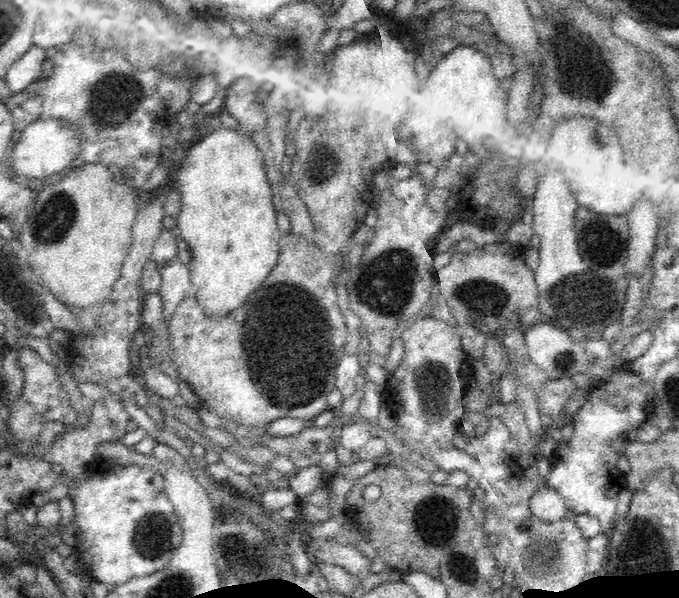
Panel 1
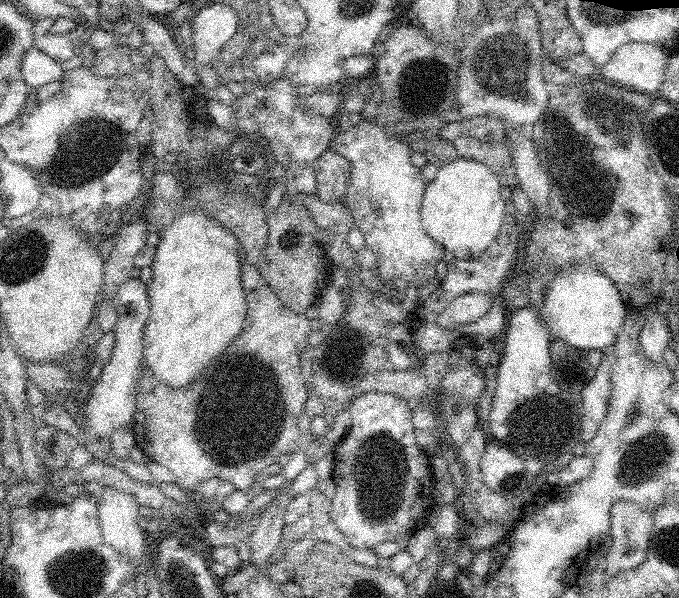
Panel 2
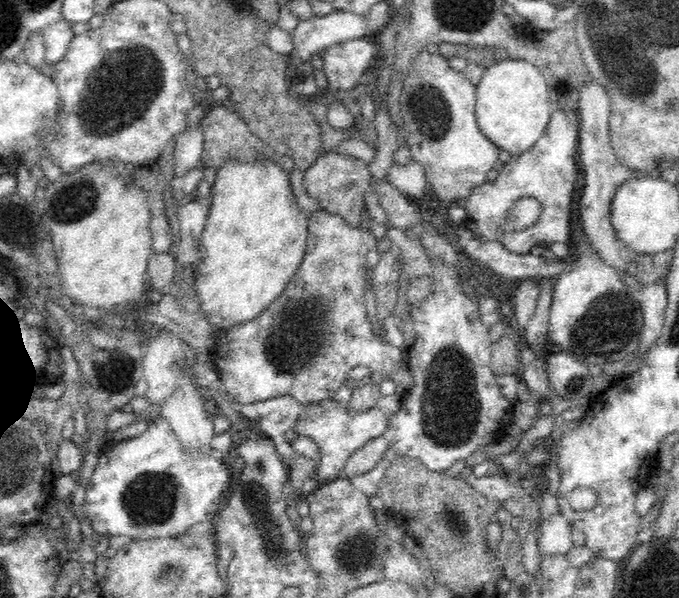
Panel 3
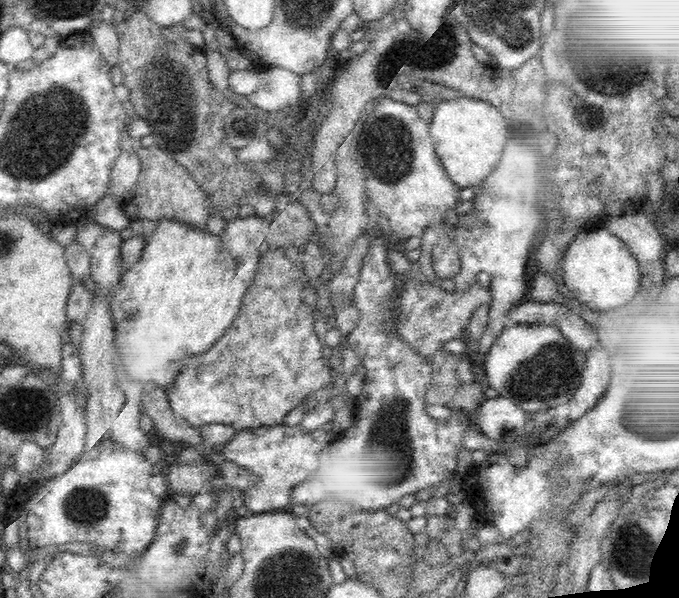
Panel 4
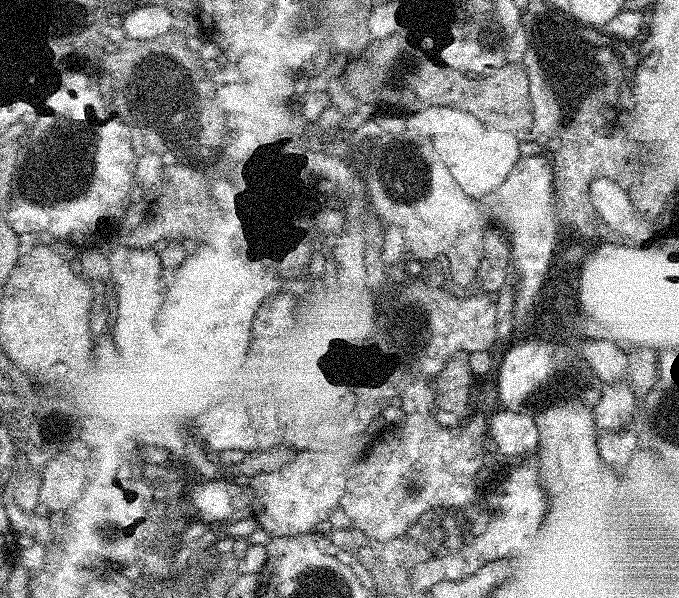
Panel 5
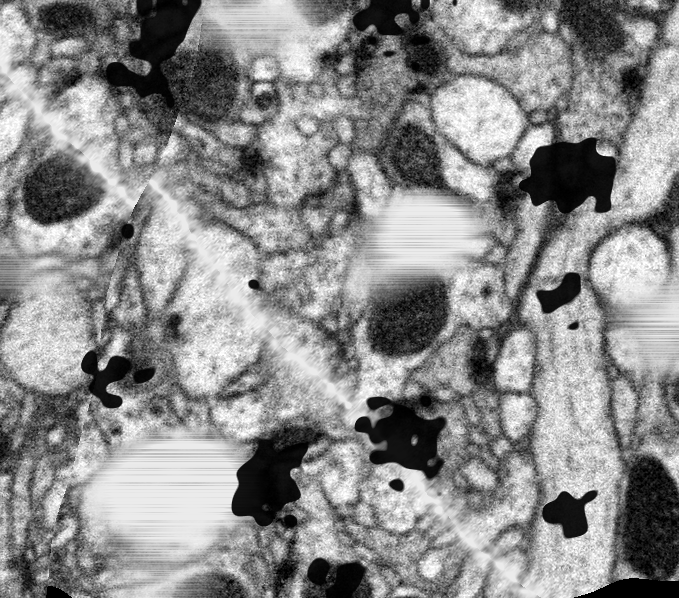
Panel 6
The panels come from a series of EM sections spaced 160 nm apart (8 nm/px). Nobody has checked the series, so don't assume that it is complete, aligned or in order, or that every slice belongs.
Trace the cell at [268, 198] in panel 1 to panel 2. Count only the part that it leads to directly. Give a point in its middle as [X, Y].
[198, 307]

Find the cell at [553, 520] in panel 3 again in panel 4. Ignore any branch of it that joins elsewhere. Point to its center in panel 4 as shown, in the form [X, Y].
[484, 584]

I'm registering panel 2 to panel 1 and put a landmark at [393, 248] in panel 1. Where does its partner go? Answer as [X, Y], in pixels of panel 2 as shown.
[357, 323]

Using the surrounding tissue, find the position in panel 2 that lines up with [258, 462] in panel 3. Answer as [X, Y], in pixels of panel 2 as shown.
[183, 540]

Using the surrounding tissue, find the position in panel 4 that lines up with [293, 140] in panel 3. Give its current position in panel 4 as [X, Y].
[225, 190]

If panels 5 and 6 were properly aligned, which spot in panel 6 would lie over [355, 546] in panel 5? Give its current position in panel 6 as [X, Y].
[373, 532]

